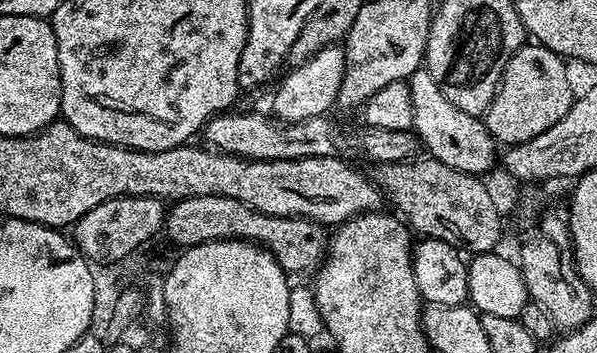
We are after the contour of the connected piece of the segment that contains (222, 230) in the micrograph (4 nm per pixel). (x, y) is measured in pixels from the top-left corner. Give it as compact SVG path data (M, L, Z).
M192 196L177 199L166 211L165 237L170 237L178 248L199 246L205 242L219 242L225 238L241 238L270 251L287 275L317 271L328 249L328 230L311 218L272 216L254 210L240 200L228 196Z

